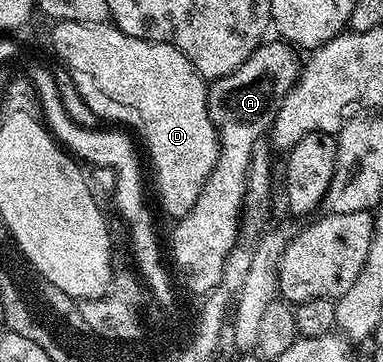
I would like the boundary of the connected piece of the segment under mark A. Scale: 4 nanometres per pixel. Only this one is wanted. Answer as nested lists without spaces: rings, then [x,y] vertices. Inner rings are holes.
[[[264,41],[233,73],[214,80],[207,89],[207,112],[215,126],[215,132],[219,135],[219,156],[213,173],[203,186],[203,193],[197,197],[197,201],[189,213],[174,224],[171,231],[171,255],[187,282],[191,291],[196,291],[199,297],[206,296],[215,290],[221,281],[221,269],[225,269],[225,257],[240,242],[239,239],[239,215],[245,211],[245,196],[247,194],[247,170],[251,164],[251,154],[255,148],[264,142],[265,136],[270,132],[273,121],[277,117],[279,100],[291,92],[293,85],[299,80],[301,59],[298,59],[296,48],[286,41],[270,43]]]

